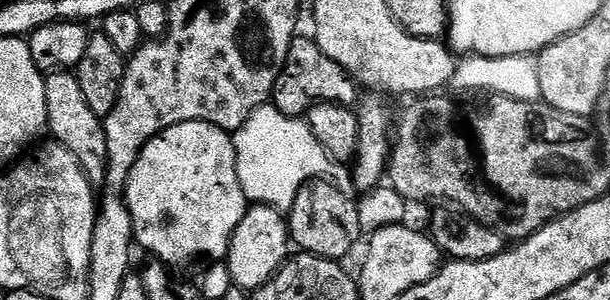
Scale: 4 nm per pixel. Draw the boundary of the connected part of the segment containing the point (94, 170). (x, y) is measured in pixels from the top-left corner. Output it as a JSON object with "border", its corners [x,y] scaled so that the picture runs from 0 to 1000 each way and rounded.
{"border":[[[90,233],[74,247],[74,303],[77,307],[79,443],[125,520],[146,603],[154,613],[170,610],[175,560],[175,453],[172,410],[149,367],[136,320],[125,243],[111,233]]]}

